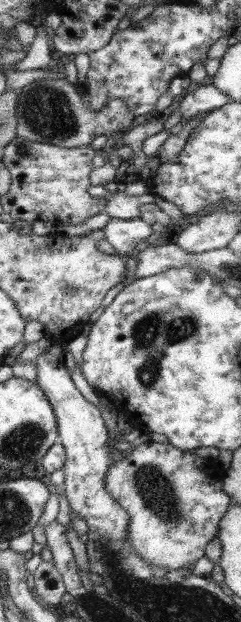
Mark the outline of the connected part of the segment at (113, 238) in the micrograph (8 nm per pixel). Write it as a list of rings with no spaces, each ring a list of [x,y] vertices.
[[[140,217],[136,219],[111,218],[102,228],[102,233],[106,235],[106,241],[113,245],[118,255],[126,255],[140,241],[151,240],[156,236],[152,225]]]

